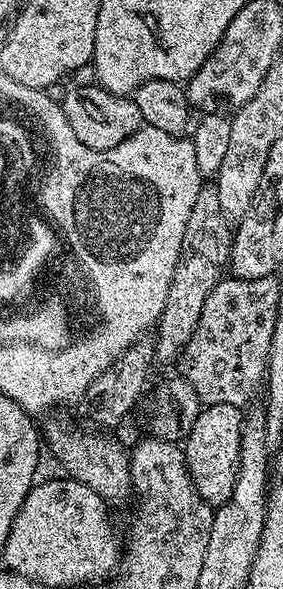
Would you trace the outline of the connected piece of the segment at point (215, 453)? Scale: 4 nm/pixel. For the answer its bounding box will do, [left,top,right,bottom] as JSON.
[182,403,243,509]

